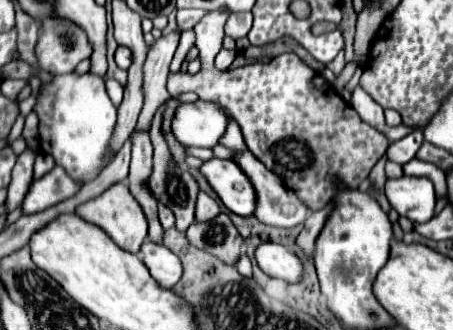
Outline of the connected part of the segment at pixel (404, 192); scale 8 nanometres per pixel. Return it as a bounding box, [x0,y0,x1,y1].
[384,175,436,223]

